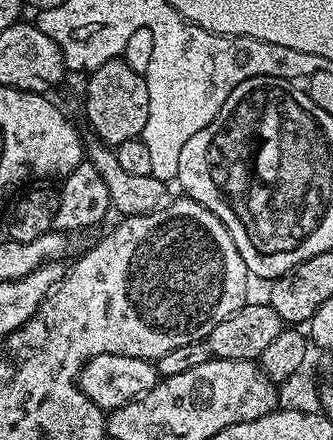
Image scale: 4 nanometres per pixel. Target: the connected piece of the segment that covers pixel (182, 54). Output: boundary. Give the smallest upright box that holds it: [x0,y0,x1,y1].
[139,16,265,182]

